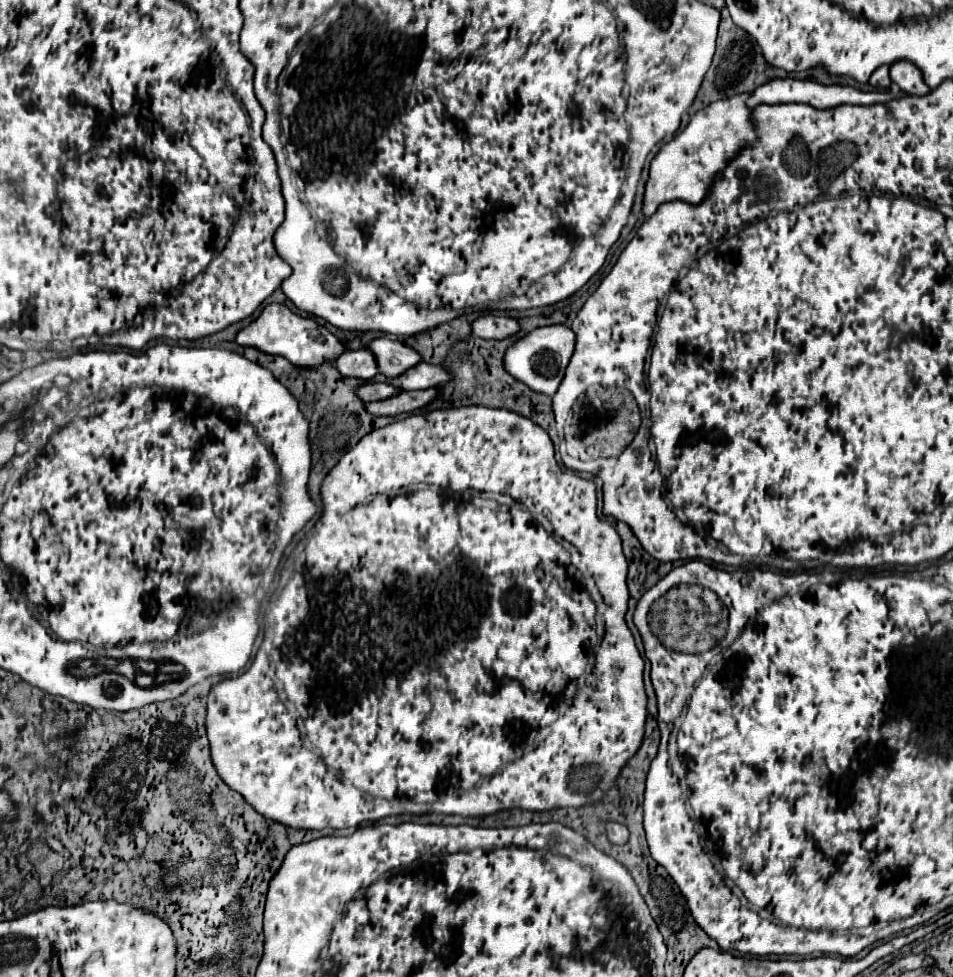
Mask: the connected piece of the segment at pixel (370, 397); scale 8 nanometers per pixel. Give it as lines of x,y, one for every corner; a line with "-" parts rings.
366,381
364,385
360,385
356,389
356,395
364,401
364,403
370,403
370,401
380,401
384,397
392,397
400,393
400,389
392,389
392,385
388,383
374,383
374,381

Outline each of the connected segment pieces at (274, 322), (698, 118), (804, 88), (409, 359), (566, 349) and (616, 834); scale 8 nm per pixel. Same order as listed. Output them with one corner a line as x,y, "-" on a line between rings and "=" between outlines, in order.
280,303
266,305
262,309
262,313
250,325
246,325
242,331
238,331
236,343
242,347
256,347
270,355
282,355
296,367
320,365
322,359
334,361
340,353
346,351
344,343
338,337
334,337
326,327
318,325
310,317
300,317
300,315
292,313
286,305
280,305
=
748,95
730,97
728,101
710,103
708,107
700,109
690,119
686,129
678,137
674,137
670,143
662,145
662,149
656,153
656,157
652,159
652,165
650,165
650,179
646,183
644,209
642,209
646,217
650,217
656,211
656,205
660,205
664,201
672,201
672,199
682,199
692,205
698,205
706,197
708,185
712,185
712,177
716,177
716,173
720,173
720,169
724,169
724,165
732,159
732,155
736,155
744,145
752,143
754,125
750,121
750,109
744,105
744,97
748,97
=
772,79
766,85
756,87
746,105
748,103
768,103
768,105
776,105
776,103
808,103
808,105
816,105
816,109
830,109
832,105
874,105
874,103
886,103
892,99
890,91
860,91
856,87
850,85
822,85
818,81
802,81
802,79
=
376,337
366,345
366,349
372,351
378,371
386,377
396,377
404,373
404,369
410,369
410,365
420,363
420,355
398,339
=
566,325
536,327
534,331
520,337
506,349
504,369
508,369
508,373
514,379
528,385
532,391
552,397
564,377
564,369
572,357
572,351
574,351
574,331
570,327
=
606,823
606,835
616,845
624,845
628,841
628,829
622,823

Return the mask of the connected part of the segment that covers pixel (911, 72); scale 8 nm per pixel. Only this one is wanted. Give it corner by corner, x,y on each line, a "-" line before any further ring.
894,61
890,65
890,79
908,95
926,95
930,89
924,85
922,71
910,61

